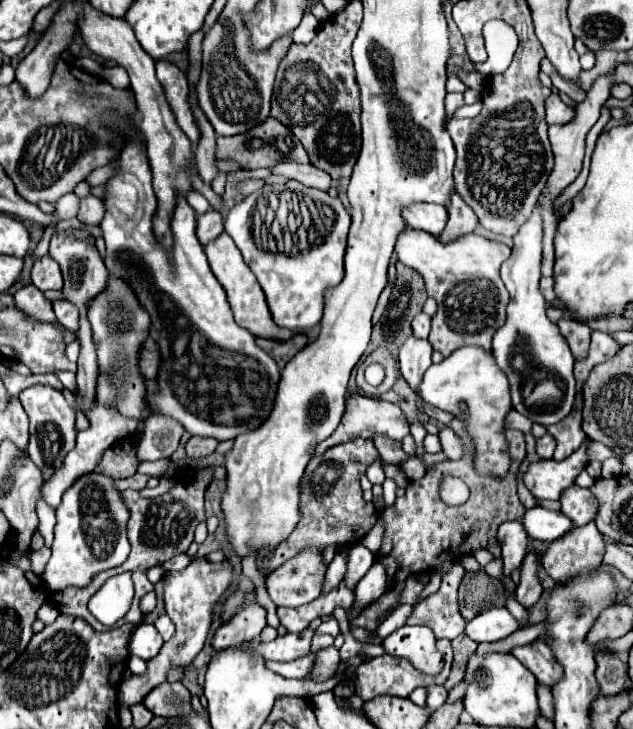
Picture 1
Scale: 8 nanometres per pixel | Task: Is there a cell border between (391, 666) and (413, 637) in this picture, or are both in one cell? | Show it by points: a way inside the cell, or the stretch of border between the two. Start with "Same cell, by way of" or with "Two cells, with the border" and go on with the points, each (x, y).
Two cells, with the border (386, 655), (406, 659), (422, 674), (436, 677), (443, 672), (445, 666), (444, 657), (437, 649), (437, 639)

